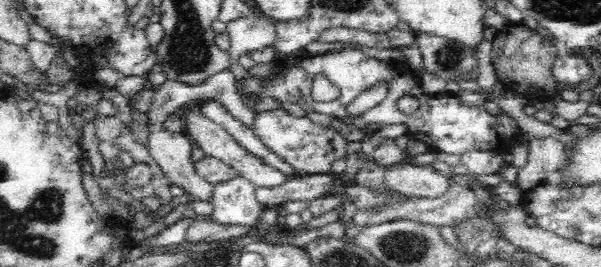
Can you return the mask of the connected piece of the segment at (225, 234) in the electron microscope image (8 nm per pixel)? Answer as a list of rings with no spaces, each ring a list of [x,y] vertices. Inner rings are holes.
[[[210,218],[202,220],[190,220],[184,232],[184,240],[198,244],[198,242],[214,242],[214,240],[236,240],[248,234],[252,226],[222,226],[218,222],[212,222]]]

